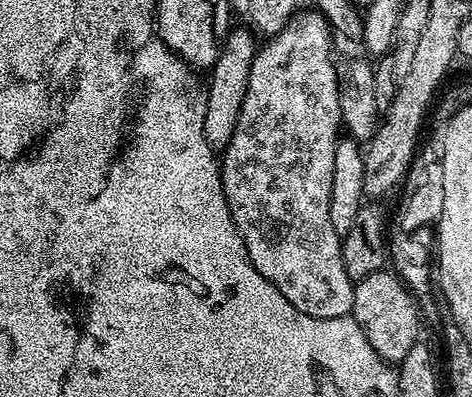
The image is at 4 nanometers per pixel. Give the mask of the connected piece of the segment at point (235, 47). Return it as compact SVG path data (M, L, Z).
M237 25L225 36L221 44L221 52L215 65L208 72L209 87L205 91L205 112L203 113L203 133L214 152L224 152L231 141L231 133L235 133L235 125L239 121L239 109L243 109L243 97L247 97L247 85L251 77L253 57L257 54L258 44L253 44L254 32L244 25Z

